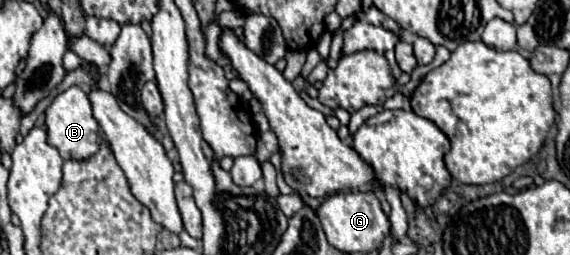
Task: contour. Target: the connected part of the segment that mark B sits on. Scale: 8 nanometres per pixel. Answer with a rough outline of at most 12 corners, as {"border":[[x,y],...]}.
{"border":[[70,87],[46,109],[48,143],[86,161],[102,143],[92,103]]}

